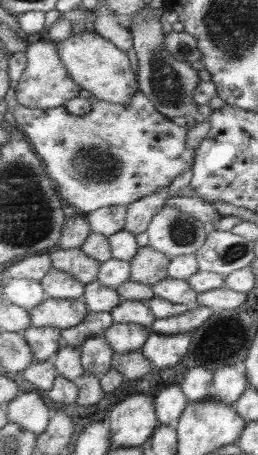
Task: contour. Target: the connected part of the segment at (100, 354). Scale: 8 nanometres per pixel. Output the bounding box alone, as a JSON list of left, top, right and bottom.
[80,335,114,378]

